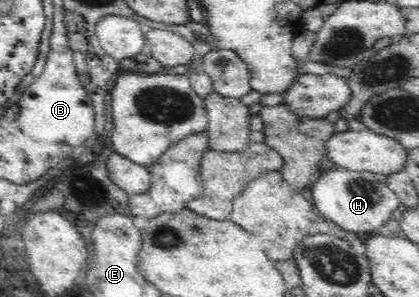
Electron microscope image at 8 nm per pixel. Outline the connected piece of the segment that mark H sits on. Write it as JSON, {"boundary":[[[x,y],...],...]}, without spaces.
{"boundary":[[[334,167],[319,173],[312,184],[311,191],[318,216],[359,235],[376,234],[377,229],[386,225],[386,221],[400,205],[400,199],[384,178],[371,172]]]}

